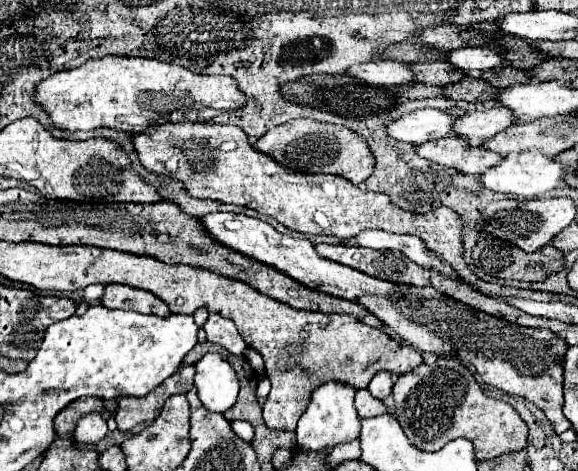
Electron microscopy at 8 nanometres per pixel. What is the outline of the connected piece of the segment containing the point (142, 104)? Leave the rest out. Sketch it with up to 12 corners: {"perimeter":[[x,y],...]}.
{"perimeter":[[104,56],[40,80],[60,130],[136,134],[244,106],[230,76]]}

